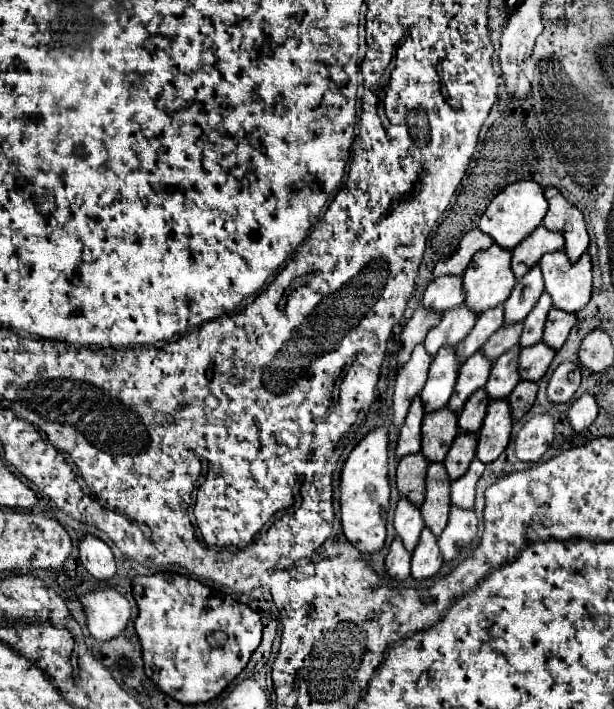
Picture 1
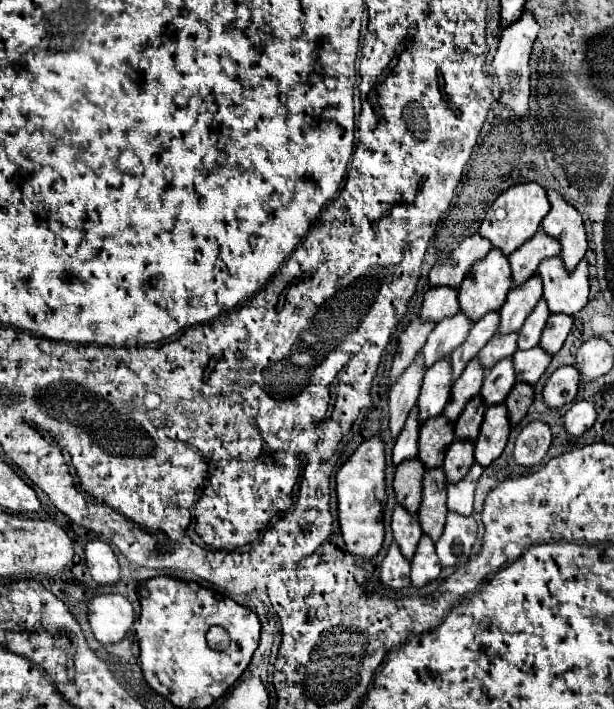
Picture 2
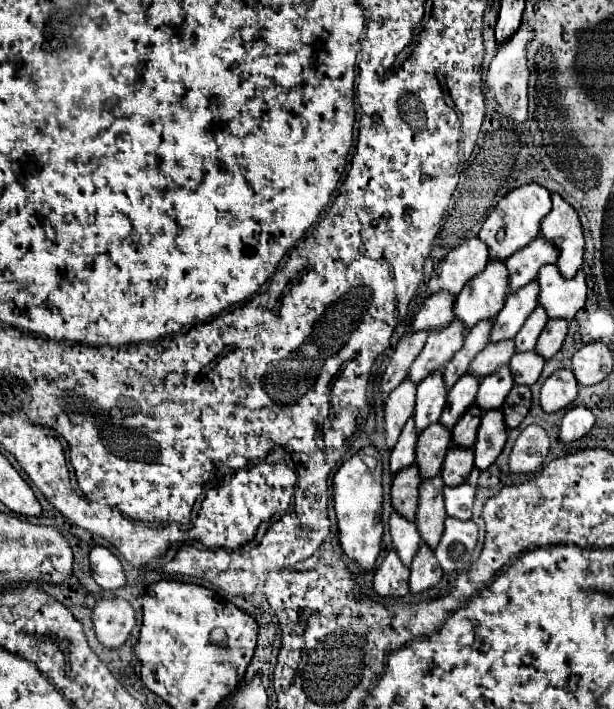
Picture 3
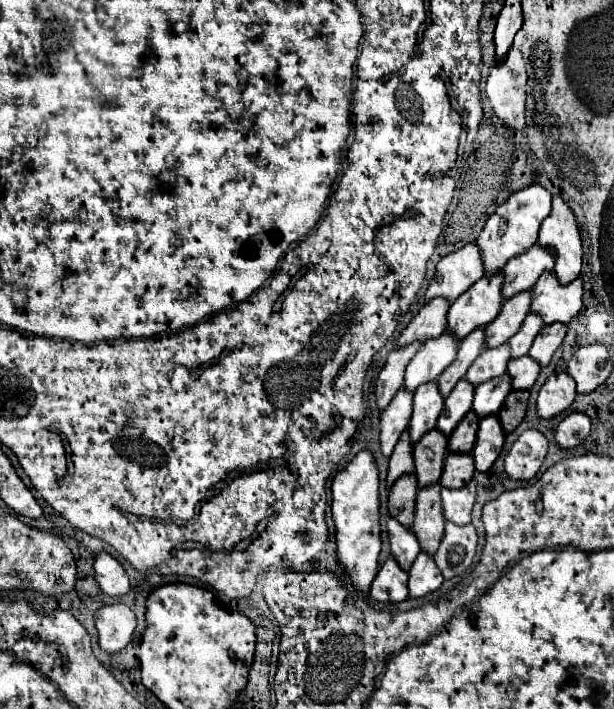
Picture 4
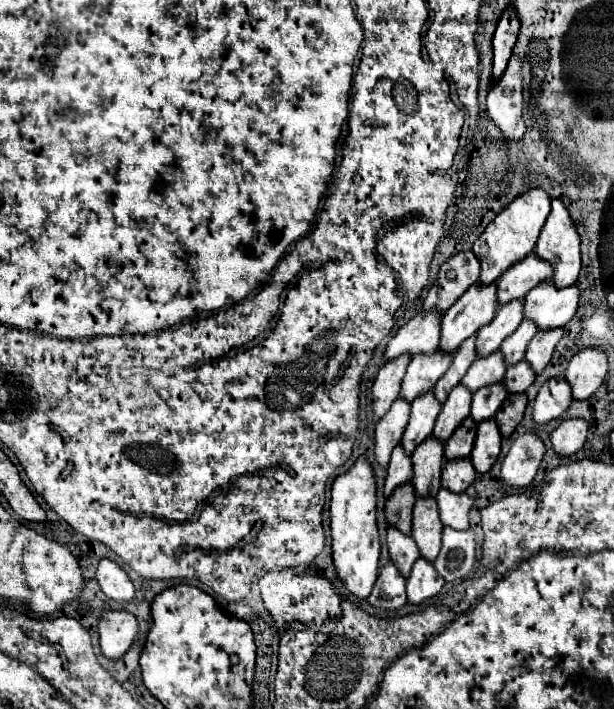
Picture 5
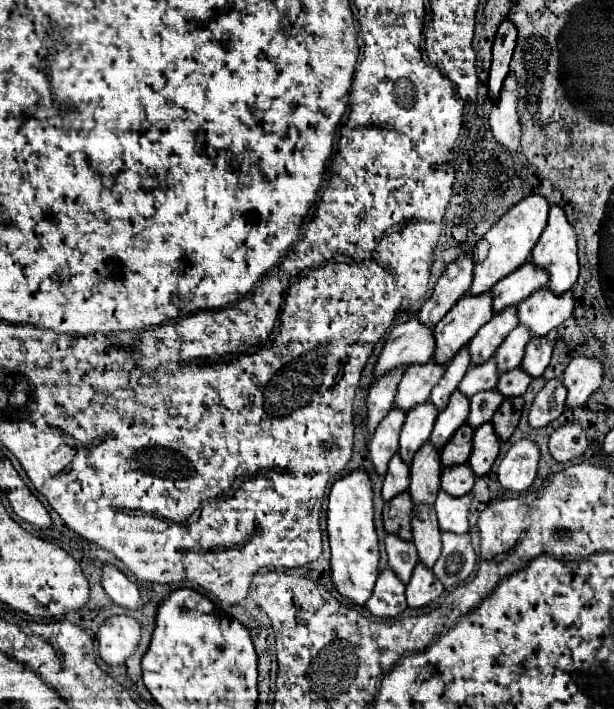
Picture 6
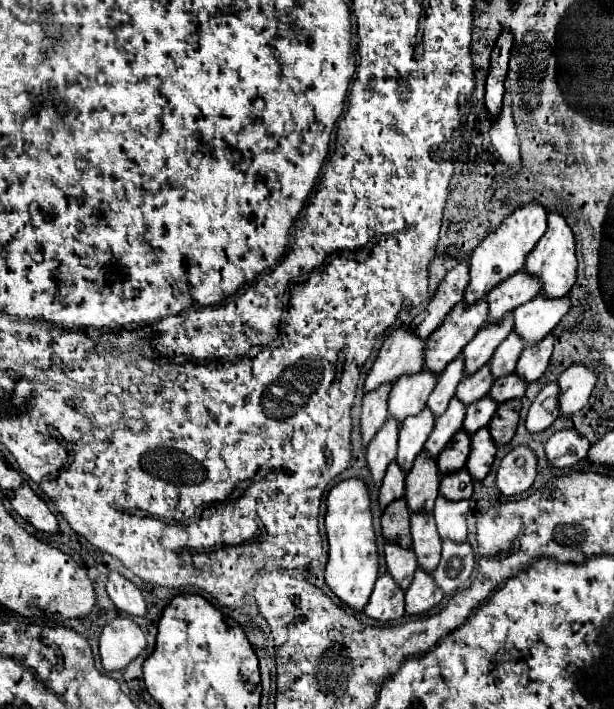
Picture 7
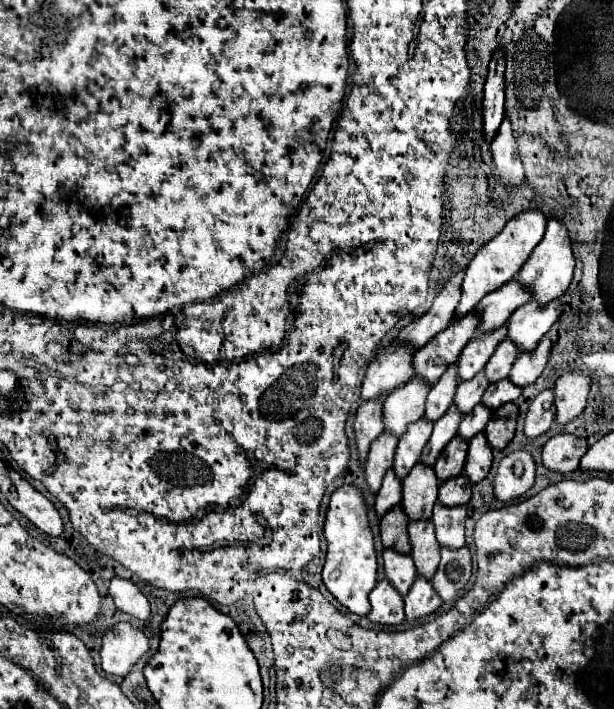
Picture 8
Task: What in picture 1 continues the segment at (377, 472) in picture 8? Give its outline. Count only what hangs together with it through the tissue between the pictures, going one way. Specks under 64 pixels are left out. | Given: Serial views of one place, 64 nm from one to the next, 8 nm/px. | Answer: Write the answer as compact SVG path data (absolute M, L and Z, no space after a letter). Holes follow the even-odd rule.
M420 344L414 348L408 364L404 364L398 370L396 380L394 380L394 394L392 394L392 404L394 404L394 420L392 422L396 428L400 428L404 424L404 418L408 414L412 400L424 388L424 380L428 376L430 362L432 360L428 360L424 344Z

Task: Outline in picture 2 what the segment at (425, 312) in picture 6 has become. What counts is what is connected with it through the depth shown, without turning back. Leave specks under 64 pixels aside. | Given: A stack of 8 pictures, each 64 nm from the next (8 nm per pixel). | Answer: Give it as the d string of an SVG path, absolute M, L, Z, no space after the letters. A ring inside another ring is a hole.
M480 234L462 240L462 244L454 252L448 252L442 260L434 264L434 268L430 270L430 286L450 286L458 290L470 268L476 262L484 260L490 250L492 244Z

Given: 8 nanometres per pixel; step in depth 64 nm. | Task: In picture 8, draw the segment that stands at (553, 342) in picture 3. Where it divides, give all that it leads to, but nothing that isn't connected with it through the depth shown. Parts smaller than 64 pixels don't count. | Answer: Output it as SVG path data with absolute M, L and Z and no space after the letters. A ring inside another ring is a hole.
M544 336L540 340L540 344L532 350L532 352L522 352L514 366L512 366L512 372L510 372L510 380L520 386L520 388L526 388L528 384L536 382L536 378L542 374L546 362L548 362L548 356L550 356L550 338Z

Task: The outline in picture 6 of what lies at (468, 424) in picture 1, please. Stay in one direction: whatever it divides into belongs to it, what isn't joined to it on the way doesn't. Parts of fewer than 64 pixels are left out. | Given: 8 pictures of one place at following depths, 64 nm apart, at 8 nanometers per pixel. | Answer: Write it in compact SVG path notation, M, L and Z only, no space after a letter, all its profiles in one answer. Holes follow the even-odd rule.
M468 424L456 430L452 440L448 440L448 444L440 450L440 462L444 468L468 462L470 448L472 448L472 436L474 436L474 430Z

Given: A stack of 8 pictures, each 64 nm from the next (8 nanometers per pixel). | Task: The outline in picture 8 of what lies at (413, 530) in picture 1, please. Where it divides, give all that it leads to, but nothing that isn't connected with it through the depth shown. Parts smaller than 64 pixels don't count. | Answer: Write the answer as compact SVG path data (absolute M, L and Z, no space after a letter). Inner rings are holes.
M384 550L382 558L384 558L384 572L388 582L400 592L400 596L406 596L412 582L416 580L416 568L412 564L412 558L392 550Z

